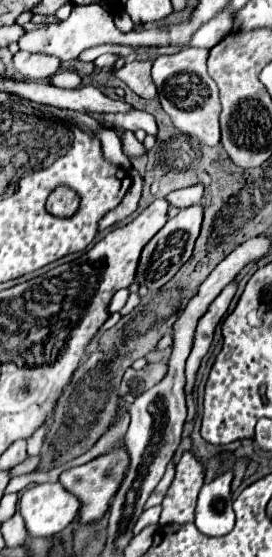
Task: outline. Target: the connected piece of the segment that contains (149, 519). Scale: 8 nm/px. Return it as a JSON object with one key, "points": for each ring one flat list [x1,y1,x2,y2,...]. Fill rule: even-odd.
{"points":[[157,505,151,507,150,510,146,510,146,512,138,518,138,522,136,522,134,526,134,535,137,535,140,530,142,530,144,526,148,526,148,524,158,524,161,512,161,505]]}

